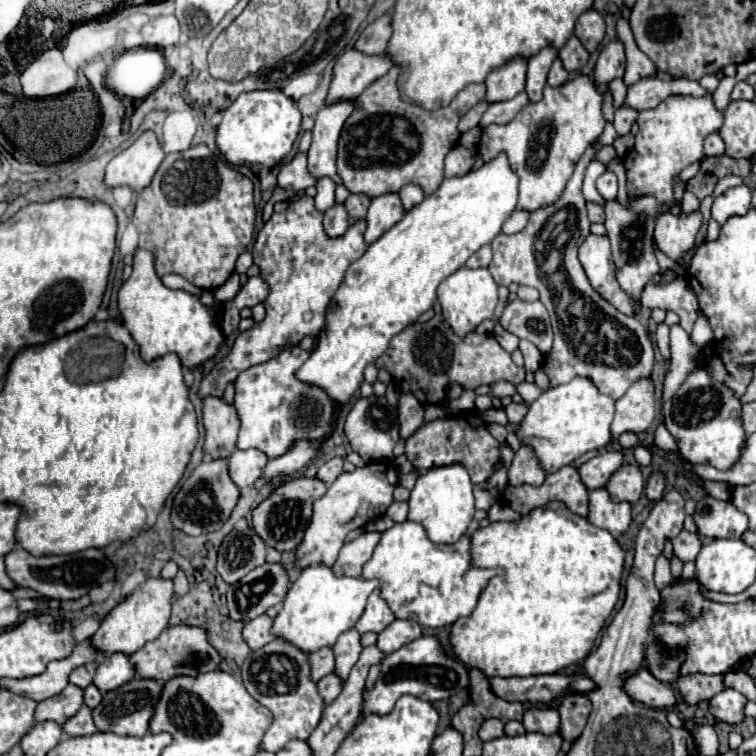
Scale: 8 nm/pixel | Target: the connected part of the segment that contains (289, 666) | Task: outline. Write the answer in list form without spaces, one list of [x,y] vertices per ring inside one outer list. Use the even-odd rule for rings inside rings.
[[[276,638],[264,648],[252,650],[242,664],[242,682],[250,696],[262,706],[266,706],[274,716],[274,722],[262,740],[264,750],[278,752],[286,746],[286,742],[294,738],[308,740],[308,736],[320,724],[324,700],[318,694],[318,684],[312,680],[308,654],[290,644],[288,640]]]

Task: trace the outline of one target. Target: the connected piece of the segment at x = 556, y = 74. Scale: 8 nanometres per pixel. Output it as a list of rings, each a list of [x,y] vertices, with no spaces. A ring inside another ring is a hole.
[[[556,58],[554,64],[552,64],[552,68],[550,68],[550,74],[548,74],[548,84],[556,88],[556,86],[562,86],[566,80],[568,80],[568,72],[564,70],[562,62]]]

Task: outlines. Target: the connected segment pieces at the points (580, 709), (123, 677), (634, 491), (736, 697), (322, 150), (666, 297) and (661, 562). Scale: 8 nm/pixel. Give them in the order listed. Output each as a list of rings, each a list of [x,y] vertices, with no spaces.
[[[572,692],[562,698],[558,706],[558,714],[560,714],[558,734],[562,736],[562,740],[574,742],[582,734],[584,724],[590,716],[590,710],[592,710],[590,698],[580,692]]]
[[[112,652],[112,654],[108,654],[108,658],[104,654],[98,660],[94,684],[102,692],[108,692],[108,690],[116,690],[118,686],[126,684],[134,676],[136,676],[136,666],[130,662],[130,656],[122,654],[122,652]]]
[[[632,464],[620,466],[616,470],[616,476],[612,476],[612,480],[608,480],[606,484],[608,492],[612,492],[616,500],[628,500],[630,504],[638,502],[638,498],[644,494],[644,486],[646,482],[640,468]]]
[[[726,688],[710,700],[710,712],[714,714],[714,718],[730,726],[736,726],[744,720],[744,706],[746,698],[732,688]]]
[[[338,100],[318,112],[316,124],[312,128],[312,146],[308,150],[308,170],[312,172],[312,176],[330,176],[332,180],[340,182],[336,174],[338,138],[344,122],[352,112],[354,100]]]
[[[678,278],[666,286],[654,286],[652,282],[644,288],[640,304],[654,310],[660,308],[662,310],[672,310],[678,314],[683,323],[679,325],[688,333],[692,332],[694,322],[698,318],[698,300],[696,294],[692,292],[692,288],[685,278]]]
[[[664,554],[658,556],[656,560],[656,572],[654,572],[654,580],[656,580],[656,586],[658,588],[664,588],[664,584],[670,584],[672,582],[672,574],[670,574],[670,562]]]

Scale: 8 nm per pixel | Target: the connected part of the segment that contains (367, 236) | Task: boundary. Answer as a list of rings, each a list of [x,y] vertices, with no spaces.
[[[396,192],[372,198],[372,204],[370,204],[368,214],[366,214],[368,228],[364,232],[364,240],[368,244],[372,244],[386,230],[390,230],[396,222],[400,222],[404,214],[406,214],[406,210],[404,210],[402,200],[400,200],[400,196]]]

